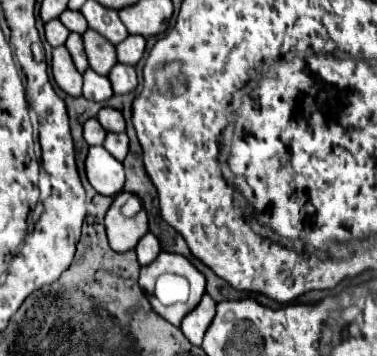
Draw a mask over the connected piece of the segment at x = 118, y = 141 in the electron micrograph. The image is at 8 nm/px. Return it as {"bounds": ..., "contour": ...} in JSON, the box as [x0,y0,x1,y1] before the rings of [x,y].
{"bounds":[104,132,128,160],"contour":[[[110,132],[104,140],[104,148],[116,158],[116,160],[124,160],[126,154],[128,154],[128,136],[126,134],[116,134],[116,132]]]}

